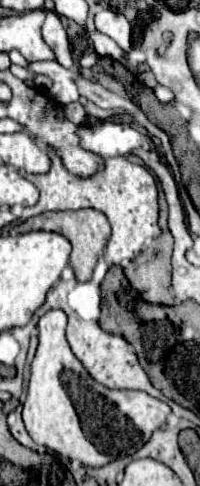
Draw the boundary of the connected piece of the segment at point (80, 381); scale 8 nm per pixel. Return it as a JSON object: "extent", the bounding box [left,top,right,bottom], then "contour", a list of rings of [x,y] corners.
{"extent":[23,309,171,463],"contour":[[[49,309],[41,315],[39,347],[31,363],[31,379],[27,387],[27,399],[23,403],[23,423],[31,439],[39,445],[53,449],[55,453],[79,459],[83,463],[83,435],[91,439],[91,447],[99,447],[99,463],[123,459],[137,453],[153,431],[165,423],[171,411],[167,403],[135,389],[109,389],[91,379],[89,371],[73,355],[65,339],[67,315],[61,309]]]}

